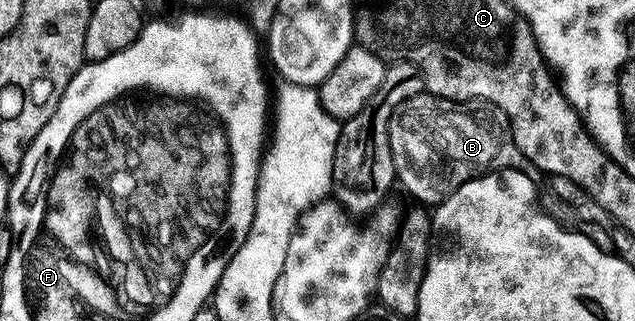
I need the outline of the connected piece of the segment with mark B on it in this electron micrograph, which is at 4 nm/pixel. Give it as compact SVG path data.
M420 94L409 98L405 102L401 102L401 106L397 106L393 110L393 114L386 119L387 122L387 142L391 148L391 157L395 160L395 170L400 181L404 180L403 188L411 196L416 196L418 203L423 206L434 206L440 204L450 192L455 192L465 182L469 182L478 176L484 176L490 172L500 172L503 168L518 168L520 170L528 167L527 159L523 153L520 141L514 132L511 131L511 123L507 121L507 115L494 106L468 106L463 102L454 100L442 100L440 96L432 96L430 94Z

